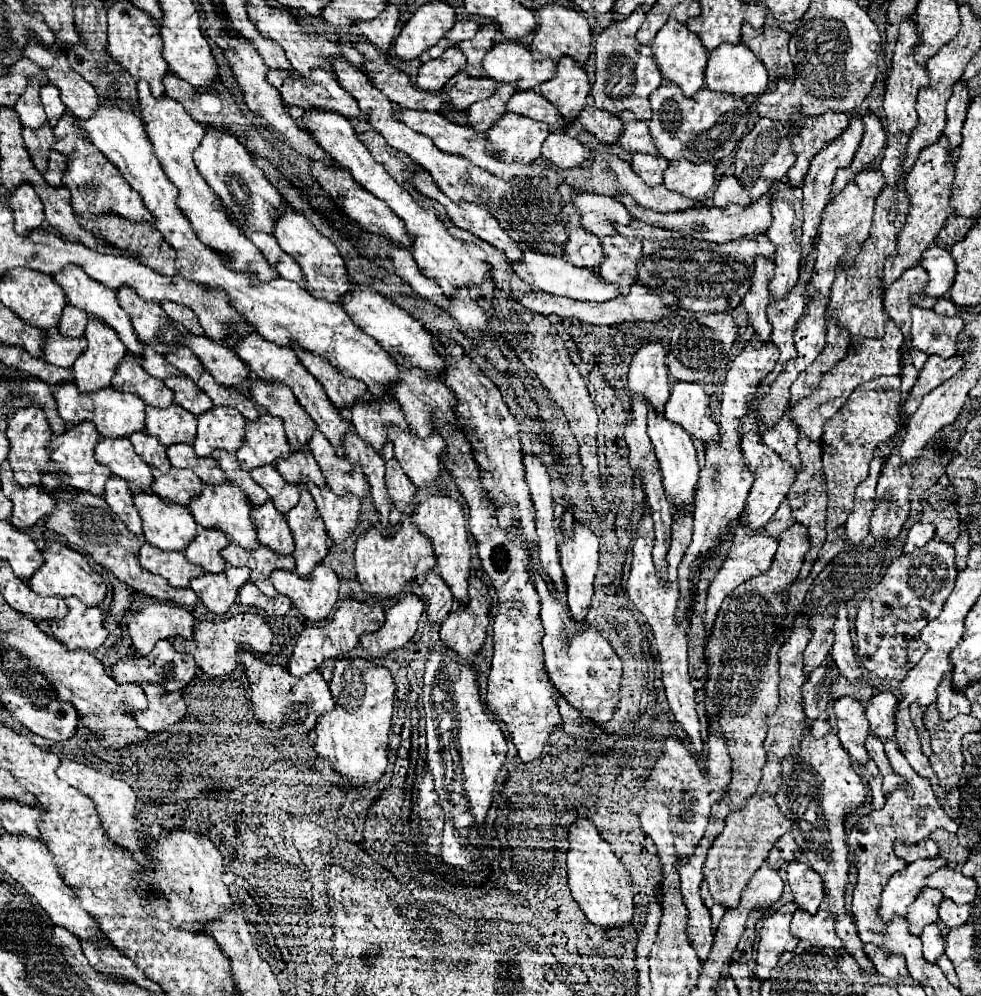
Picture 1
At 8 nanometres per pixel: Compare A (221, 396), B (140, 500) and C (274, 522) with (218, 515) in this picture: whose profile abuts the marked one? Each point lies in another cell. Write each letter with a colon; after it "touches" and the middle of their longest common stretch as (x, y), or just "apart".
A: apart
B: touches (193, 516)
C: touches (254, 526)

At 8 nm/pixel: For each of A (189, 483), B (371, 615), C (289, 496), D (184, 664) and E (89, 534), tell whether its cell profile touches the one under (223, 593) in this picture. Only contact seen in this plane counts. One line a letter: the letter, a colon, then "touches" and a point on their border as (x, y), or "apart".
A: apart
B: apart
C: apart
D: apart
E: touches (195, 594)

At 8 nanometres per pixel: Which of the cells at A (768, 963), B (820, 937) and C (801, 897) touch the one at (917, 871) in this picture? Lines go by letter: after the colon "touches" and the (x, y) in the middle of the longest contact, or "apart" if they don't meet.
A: apart
B: apart
C: apart

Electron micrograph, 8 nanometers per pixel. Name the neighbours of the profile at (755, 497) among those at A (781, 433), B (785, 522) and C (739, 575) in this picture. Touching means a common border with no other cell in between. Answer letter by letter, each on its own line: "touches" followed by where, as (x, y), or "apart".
A: touches (777, 453)
B: touches (774, 512)
C: touches (749, 527)

